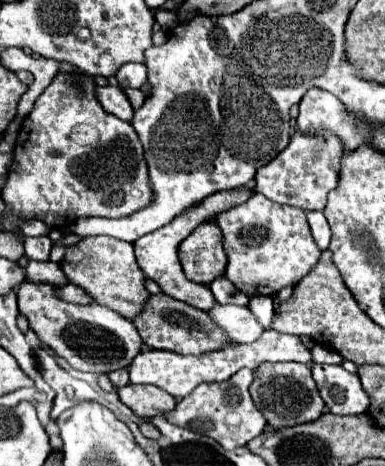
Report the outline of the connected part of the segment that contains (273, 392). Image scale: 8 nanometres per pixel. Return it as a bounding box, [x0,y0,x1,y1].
[250,363,324,429]

